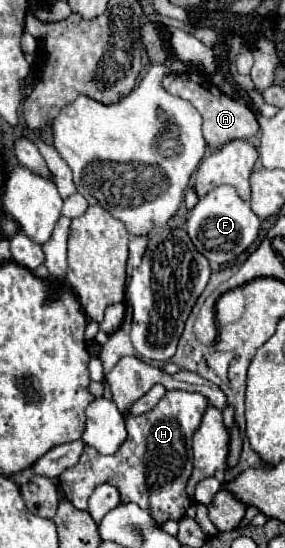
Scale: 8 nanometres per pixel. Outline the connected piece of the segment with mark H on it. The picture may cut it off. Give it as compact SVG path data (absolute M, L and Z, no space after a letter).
M170 390L150 412L140 416L128 414L128 438L116 454L102 456L92 446L86 446L78 464L60 474L60 486L68 500L78 510L88 510L88 498L94 488L108 482L120 492L120 504L134 502L140 508L148 508L156 524L180 520L190 506L186 482L192 474L192 434L200 426L206 406L208 400L196 392Z

